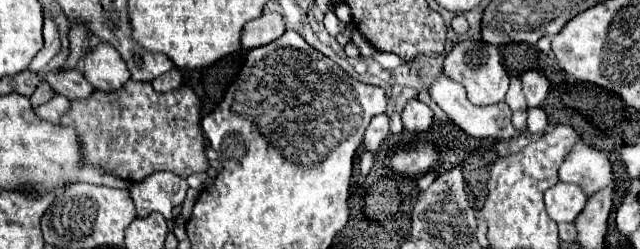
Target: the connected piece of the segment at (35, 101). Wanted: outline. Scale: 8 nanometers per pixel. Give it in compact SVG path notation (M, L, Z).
M41 82L41 84L37 86L37 90L35 90L35 94L31 96L31 104L37 108L37 106L45 104L47 100L51 100L53 94L55 94L55 92L51 90L51 86L47 86L47 82Z

